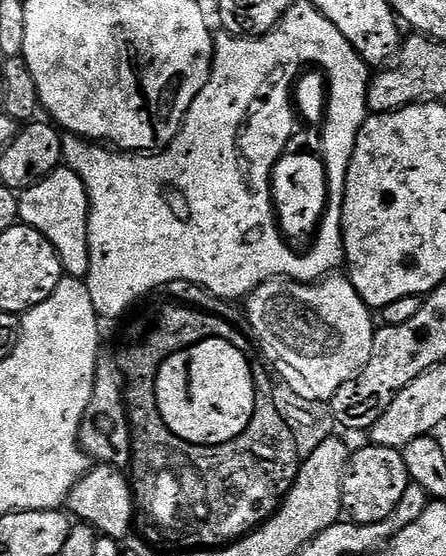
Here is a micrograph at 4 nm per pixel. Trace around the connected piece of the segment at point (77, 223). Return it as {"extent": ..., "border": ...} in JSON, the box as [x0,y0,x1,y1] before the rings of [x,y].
{"extent":[19,167,91,278],"border":[[[60,167],[33,187],[22,190],[19,198],[19,221],[33,227],[53,243],[68,277],[86,278],[91,266],[89,231],[87,230],[87,192],[83,181],[72,169]]]}

